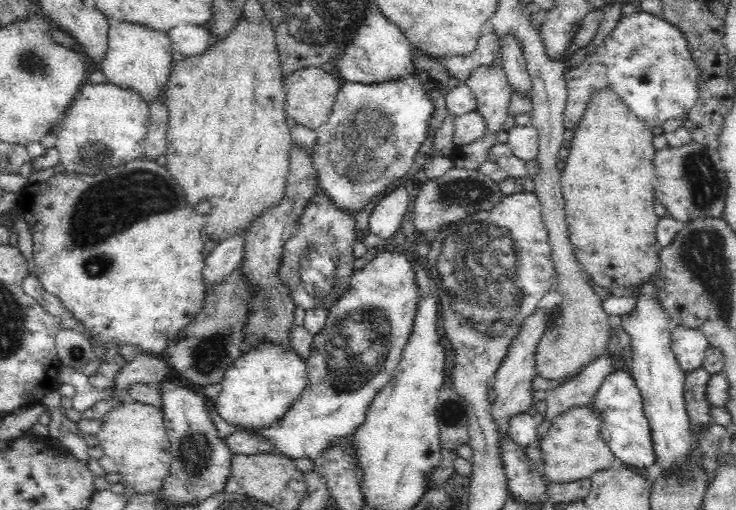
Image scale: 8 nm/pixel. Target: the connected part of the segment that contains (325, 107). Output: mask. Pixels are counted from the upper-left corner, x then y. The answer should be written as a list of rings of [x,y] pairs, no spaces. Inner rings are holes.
[[[321,67],[299,69],[291,73],[284,80],[285,84],[285,106],[286,116],[290,116],[298,126],[304,126],[312,132],[318,132],[320,125],[324,124],[333,111],[341,84],[337,78],[326,73]]]

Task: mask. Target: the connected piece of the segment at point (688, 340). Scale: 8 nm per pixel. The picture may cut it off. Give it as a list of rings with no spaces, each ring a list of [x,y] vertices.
[[[680,326],[671,334],[671,349],[685,373],[702,367],[708,346],[703,333],[694,328]]]

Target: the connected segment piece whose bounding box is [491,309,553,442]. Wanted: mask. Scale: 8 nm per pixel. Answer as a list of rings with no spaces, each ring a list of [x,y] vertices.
[[[536,310],[526,318],[521,326],[520,333],[508,348],[508,354],[504,358],[504,362],[500,364],[500,368],[496,371],[492,378],[491,385],[496,392],[496,398],[491,402],[491,416],[494,424],[497,425],[497,433],[499,442],[506,435],[510,418],[518,413],[526,413],[533,405],[532,390],[530,389],[532,379],[535,377],[535,350],[546,330],[549,314],[553,310]]]

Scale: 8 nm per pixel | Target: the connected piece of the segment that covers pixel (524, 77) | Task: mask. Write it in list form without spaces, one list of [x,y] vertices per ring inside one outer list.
[[[503,36],[500,43],[501,68],[507,76],[512,92],[522,93],[529,98],[532,94],[532,83],[520,45],[513,36]]]

